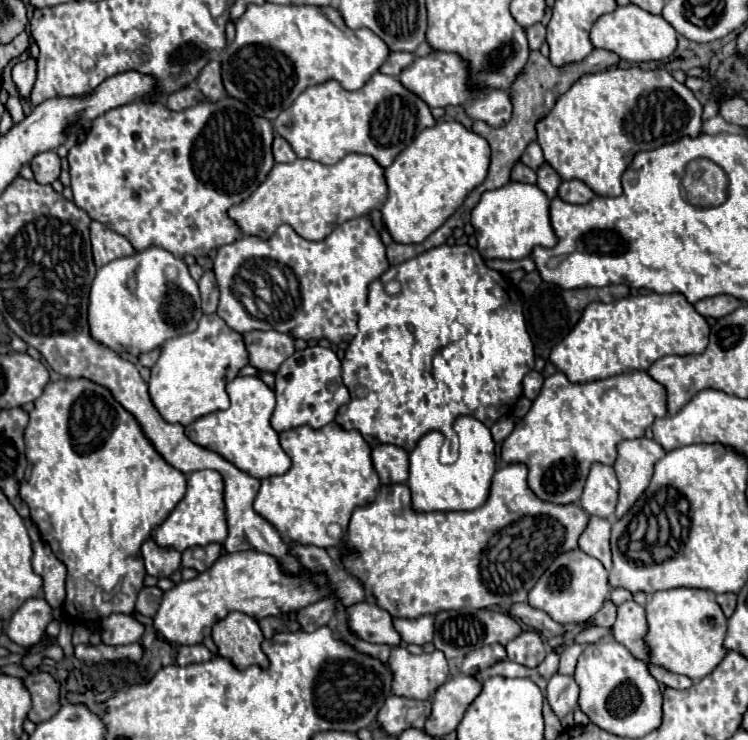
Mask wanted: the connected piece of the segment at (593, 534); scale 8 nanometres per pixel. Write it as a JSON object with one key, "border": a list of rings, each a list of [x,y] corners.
{"border":[[[592,517],[586,531],[580,535],[580,549],[596,559],[602,561],[602,565],[610,571],[612,569],[612,553],[610,553],[610,519]]]}

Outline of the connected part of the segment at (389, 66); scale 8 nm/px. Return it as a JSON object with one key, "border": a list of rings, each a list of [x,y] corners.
{"border":[[[390,53],[390,57],[386,59],[386,63],[380,67],[380,73],[398,77],[412,61],[414,61],[412,53]]]}

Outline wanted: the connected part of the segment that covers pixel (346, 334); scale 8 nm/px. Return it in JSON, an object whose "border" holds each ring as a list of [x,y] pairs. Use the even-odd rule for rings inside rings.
{"border":[[[370,217],[342,223],[322,241],[306,241],[290,225],[280,225],[270,239],[248,235],[218,249],[214,259],[214,273],[220,285],[218,315],[238,333],[274,329],[304,341],[352,341],[358,307],[368,299],[368,285],[388,267],[386,247]],[[254,287],[268,287],[272,291],[270,317],[254,317],[242,303],[242,297],[250,297]]]}

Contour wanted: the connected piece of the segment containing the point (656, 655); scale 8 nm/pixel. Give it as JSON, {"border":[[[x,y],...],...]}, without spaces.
{"border":[[[668,589],[656,591],[646,603],[648,631],[644,641],[650,649],[650,663],[664,667],[666,671],[686,675],[694,681],[712,673],[712,669],[724,659],[726,617],[716,603],[716,595],[706,589]]]}

